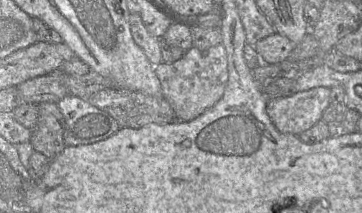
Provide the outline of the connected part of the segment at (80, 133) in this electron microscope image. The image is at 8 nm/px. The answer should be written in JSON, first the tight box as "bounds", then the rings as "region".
{"bounds":[57,95,120,147],"region":[[[67,95],[57,106],[64,117],[66,147],[99,142],[120,129],[109,114],[91,105],[86,99]]]}

